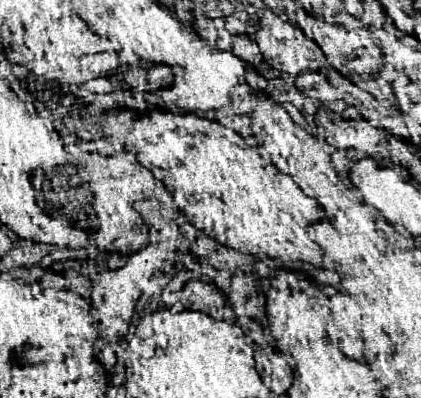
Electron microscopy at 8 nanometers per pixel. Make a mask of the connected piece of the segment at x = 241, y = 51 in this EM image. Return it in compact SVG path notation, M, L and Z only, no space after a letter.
M238 37L236 39L236 47L232 51L240 61L248 63L248 65L256 65L260 61L260 49L254 41L246 39L246 37Z

